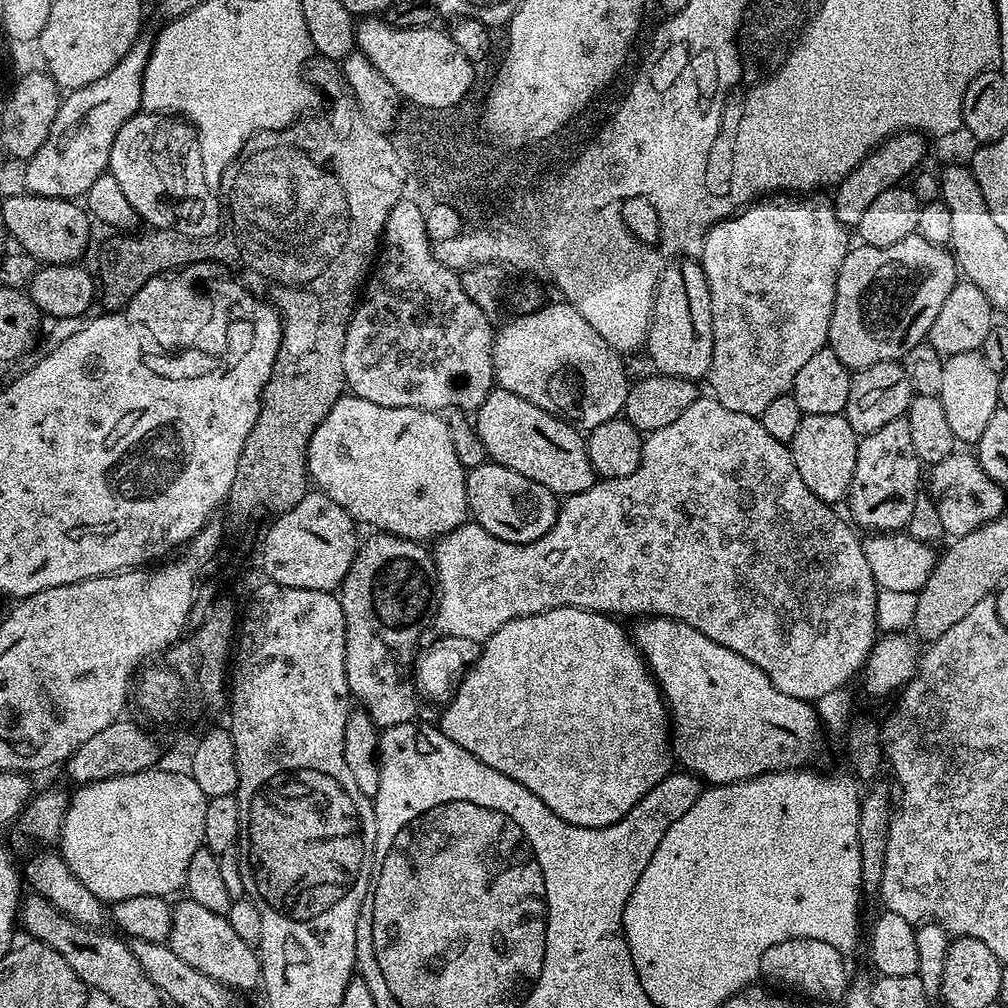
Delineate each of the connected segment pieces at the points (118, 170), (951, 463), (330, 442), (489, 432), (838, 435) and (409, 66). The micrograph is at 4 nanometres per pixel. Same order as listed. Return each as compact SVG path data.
M141 110L124 123L122 130L118 130L114 146L110 150L108 172L114 178L114 182L122 186L126 199L130 202L130 206L134 206L141 221L149 229L160 229L178 214L164 212L164 196L160 196L160 180L156 180L156 168L152 168L152 156L144 160L144 144L152 144L152 112Z
M954 451L942 462L931 465L926 472L926 492L938 510L938 518L942 518L945 533L952 538L970 534L970 530L998 518L1006 510L1005 489L984 473L971 451Z
M345 394L341 396L338 402L334 402L330 414L326 414L326 418L316 427L308 443L306 471L311 483L325 496L338 502L338 506L342 506L342 510L350 513L353 520L361 525L369 524L372 530L379 530L384 534L401 536L404 540L417 542L432 542L439 537L446 536L453 532L457 526L465 523L469 519L470 513L466 498L466 486L464 485L466 464L460 461L460 456L456 453L456 444L452 441L452 432L448 429L448 424L443 420L444 418L441 413L428 412L425 408L387 408L386 406L378 406L374 402L366 402L366 398Z
M499 386L493 387L486 402L476 409L474 419L476 436L488 451L487 459L491 463L518 470L518 474L546 486L546 490L560 498L578 494L597 483L585 437L567 421L534 406L526 398Z
M843 414L804 415L791 442L794 466L802 474L802 482L810 486L820 500L836 506L847 497L848 487L854 478L854 462L858 458L858 437Z
M379 15L370 16L361 19L356 25L356 47L359 55L365 56L370 63L378 66L378 70L382 70L386 82L390 82L394 86L394 90L400 93L401 97L408 104L418 104L421 108L453 108L466 93L471 92L474 83L474 64L466 58L466 54L462 54L462 50L458 50L458 46L454 46L451 35L447 31L444 32L437 26L429 26L427 28L396 28L388 23L387 19L381 18Z

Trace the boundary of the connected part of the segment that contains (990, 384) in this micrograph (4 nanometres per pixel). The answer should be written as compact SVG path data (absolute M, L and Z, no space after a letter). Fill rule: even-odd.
M980 352L954 354L943 361L942 386L939 394L942 410L946 410L946 422L950 422L950 430L956 435L957 441L975 445L982 438L982 430L986 430L986 422L996 413L998 407L998 373L986 362Z

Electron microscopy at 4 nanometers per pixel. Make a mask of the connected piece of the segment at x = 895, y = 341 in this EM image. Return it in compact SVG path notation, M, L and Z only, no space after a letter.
M907 236L902 242L894 242L894 246L881 248L869 244L849 247L836 279L827 347L832 348L850 370L869 368L882 362L900 362L914 346L927 341L930 326L934 326L934 318L938 318L938 310L942 310L942 302L946 302L957 283L956 257L945 245L926 242L921 236Z

